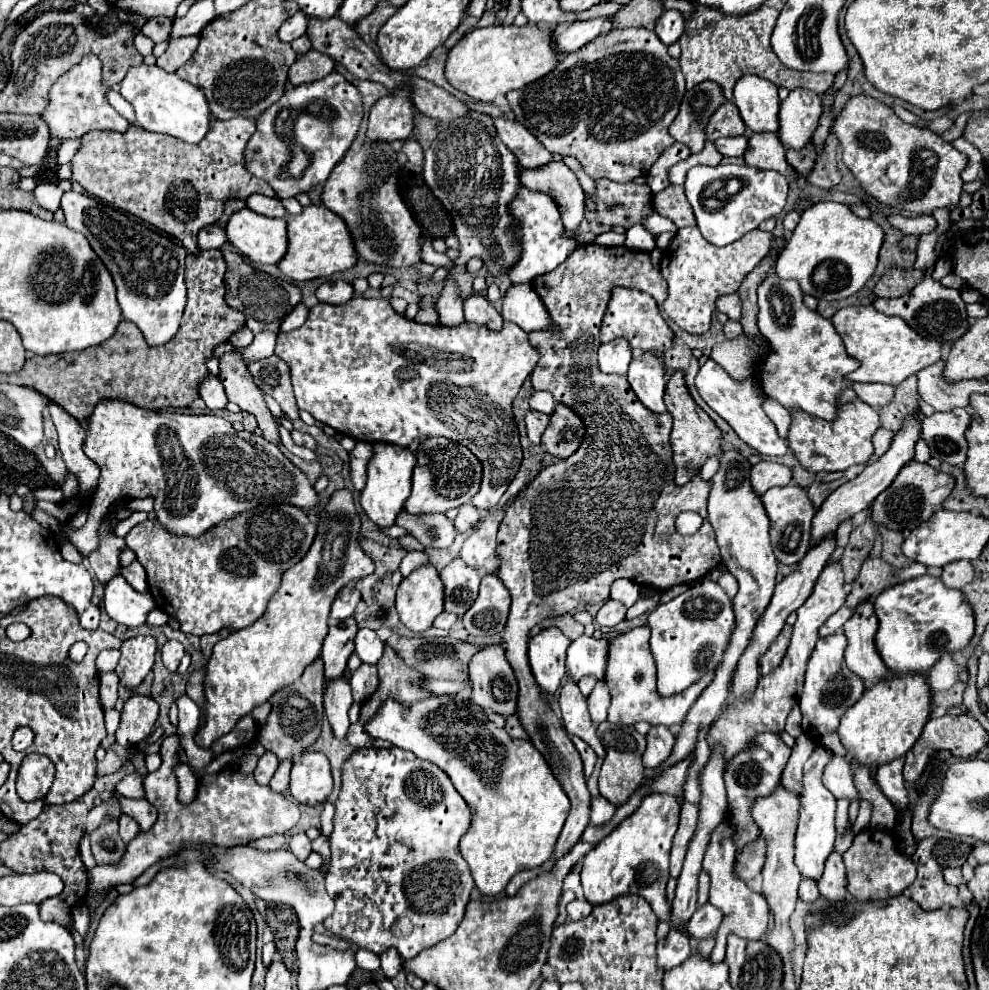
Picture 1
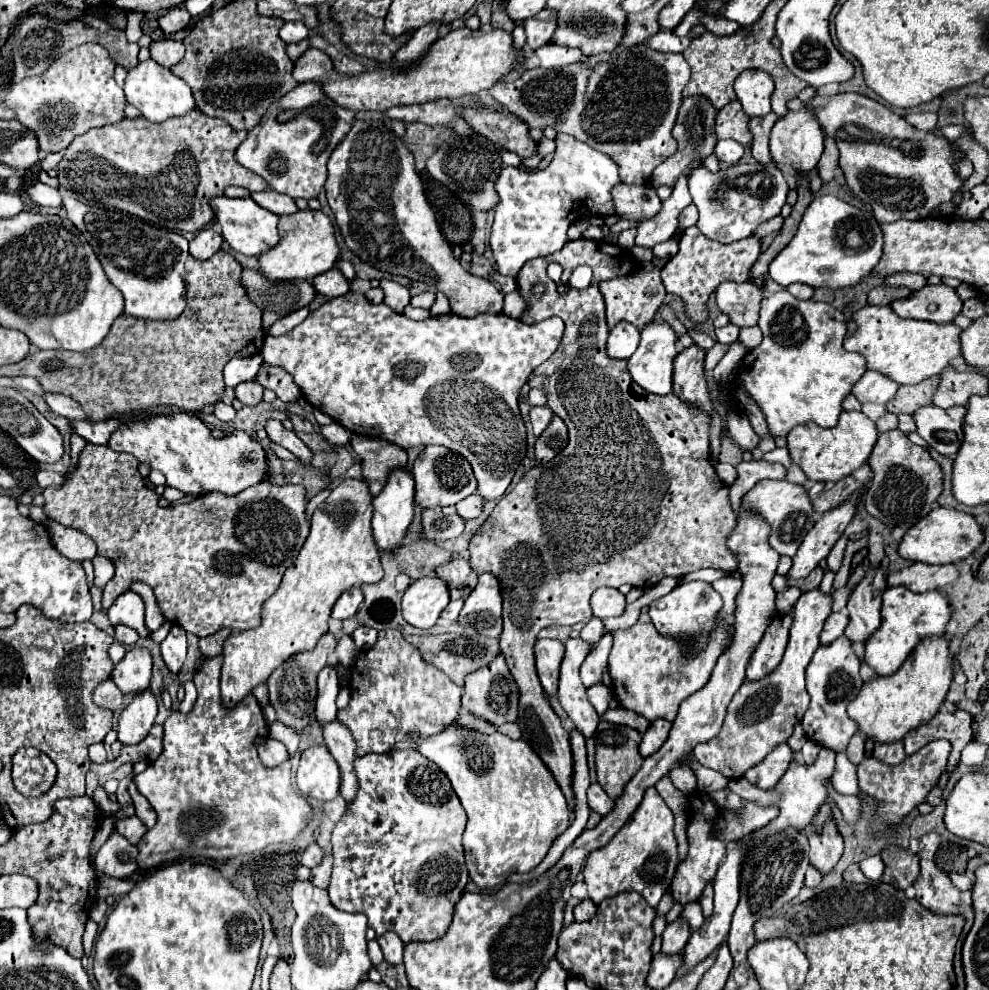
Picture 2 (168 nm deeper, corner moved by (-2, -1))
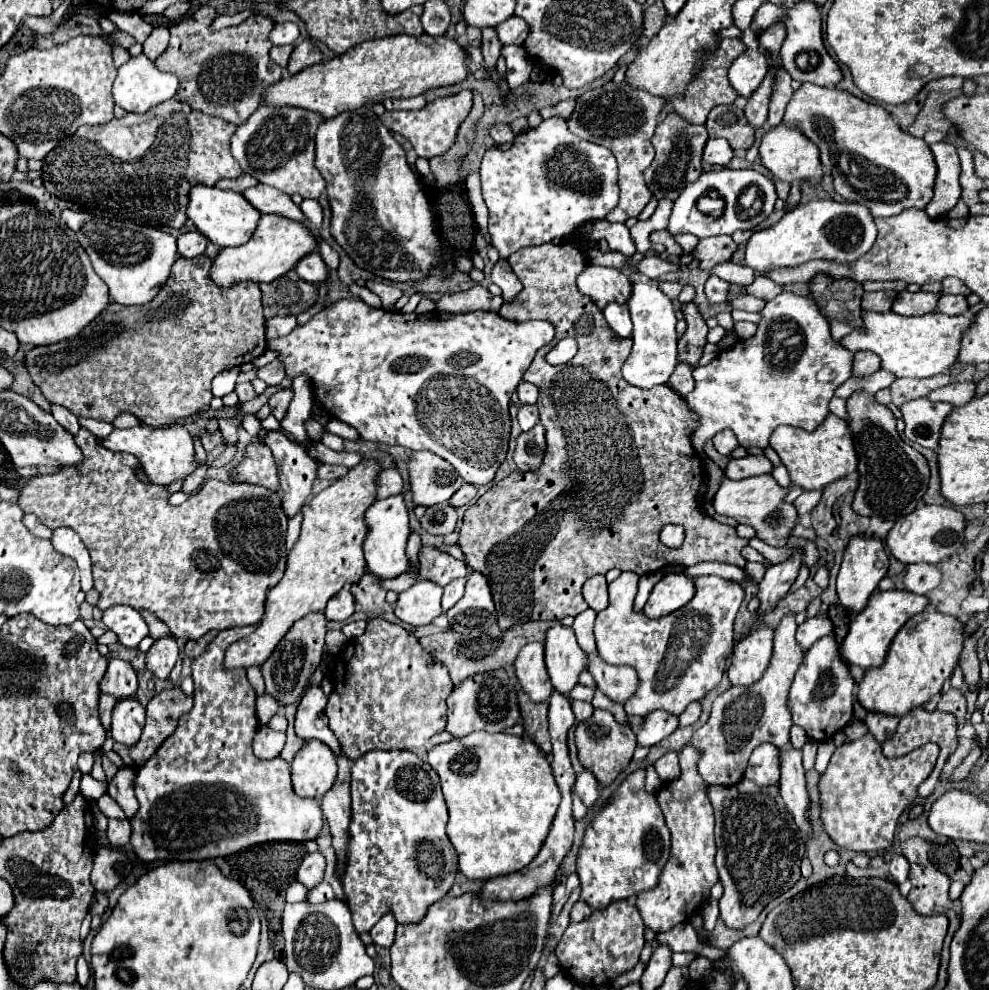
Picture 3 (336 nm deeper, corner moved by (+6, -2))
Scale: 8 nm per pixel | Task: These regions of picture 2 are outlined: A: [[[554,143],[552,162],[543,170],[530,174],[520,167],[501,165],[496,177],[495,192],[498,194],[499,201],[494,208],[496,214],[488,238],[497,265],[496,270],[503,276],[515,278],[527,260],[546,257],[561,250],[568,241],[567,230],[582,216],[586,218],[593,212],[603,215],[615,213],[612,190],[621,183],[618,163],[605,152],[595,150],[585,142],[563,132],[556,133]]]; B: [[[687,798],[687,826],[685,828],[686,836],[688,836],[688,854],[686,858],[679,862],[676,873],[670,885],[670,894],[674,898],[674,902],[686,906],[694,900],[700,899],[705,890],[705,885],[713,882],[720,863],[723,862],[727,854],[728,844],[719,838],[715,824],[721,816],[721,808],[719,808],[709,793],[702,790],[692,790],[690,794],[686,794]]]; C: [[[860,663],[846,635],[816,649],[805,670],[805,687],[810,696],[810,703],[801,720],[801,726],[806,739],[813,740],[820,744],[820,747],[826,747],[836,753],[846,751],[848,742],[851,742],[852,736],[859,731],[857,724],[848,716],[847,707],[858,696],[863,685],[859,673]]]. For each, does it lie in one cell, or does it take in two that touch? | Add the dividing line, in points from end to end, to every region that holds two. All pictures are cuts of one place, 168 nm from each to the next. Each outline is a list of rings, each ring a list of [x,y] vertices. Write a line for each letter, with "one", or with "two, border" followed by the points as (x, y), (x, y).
A: one
B: one
C: one

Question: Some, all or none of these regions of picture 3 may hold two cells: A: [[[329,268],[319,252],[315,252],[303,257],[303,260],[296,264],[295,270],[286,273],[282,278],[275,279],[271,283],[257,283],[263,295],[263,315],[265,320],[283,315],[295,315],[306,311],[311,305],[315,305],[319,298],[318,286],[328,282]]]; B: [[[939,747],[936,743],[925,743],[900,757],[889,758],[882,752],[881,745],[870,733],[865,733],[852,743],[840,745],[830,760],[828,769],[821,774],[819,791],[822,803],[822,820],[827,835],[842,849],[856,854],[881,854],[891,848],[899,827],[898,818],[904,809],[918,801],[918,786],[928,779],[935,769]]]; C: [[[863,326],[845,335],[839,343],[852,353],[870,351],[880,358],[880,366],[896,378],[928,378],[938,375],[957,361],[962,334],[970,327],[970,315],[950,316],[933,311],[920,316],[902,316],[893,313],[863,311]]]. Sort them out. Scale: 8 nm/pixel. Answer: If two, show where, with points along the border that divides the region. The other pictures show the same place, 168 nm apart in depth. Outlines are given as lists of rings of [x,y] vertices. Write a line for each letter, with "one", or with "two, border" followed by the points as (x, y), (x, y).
A: two, border (295, 270), (294, 272), (301, 279), (317, 286)
B: one
C: one

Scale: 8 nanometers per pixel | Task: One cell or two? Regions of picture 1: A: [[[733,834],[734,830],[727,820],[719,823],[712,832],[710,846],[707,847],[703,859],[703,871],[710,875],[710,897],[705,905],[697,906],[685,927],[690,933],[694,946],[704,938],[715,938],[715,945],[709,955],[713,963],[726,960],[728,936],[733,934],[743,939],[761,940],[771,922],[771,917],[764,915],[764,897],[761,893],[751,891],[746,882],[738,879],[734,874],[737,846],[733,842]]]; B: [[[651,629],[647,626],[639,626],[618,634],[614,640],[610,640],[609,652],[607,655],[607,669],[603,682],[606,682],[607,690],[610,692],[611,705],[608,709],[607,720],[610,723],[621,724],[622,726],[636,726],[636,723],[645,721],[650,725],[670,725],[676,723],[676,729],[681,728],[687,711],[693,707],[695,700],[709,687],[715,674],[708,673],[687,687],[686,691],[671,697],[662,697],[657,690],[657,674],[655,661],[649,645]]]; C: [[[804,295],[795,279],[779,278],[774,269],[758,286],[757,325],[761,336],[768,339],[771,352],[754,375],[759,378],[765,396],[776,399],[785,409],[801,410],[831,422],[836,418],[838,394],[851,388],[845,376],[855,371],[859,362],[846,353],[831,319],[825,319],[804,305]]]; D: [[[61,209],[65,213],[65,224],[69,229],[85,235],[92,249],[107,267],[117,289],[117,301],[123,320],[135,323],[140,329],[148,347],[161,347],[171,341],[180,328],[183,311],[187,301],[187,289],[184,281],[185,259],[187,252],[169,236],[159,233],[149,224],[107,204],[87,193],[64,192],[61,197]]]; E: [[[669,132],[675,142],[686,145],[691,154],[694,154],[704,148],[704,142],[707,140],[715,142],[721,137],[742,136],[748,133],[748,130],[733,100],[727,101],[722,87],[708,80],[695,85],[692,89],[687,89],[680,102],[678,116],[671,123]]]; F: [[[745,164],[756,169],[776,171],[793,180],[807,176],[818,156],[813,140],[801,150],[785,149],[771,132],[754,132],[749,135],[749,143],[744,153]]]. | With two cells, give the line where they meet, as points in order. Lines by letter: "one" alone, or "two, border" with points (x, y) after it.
A: two, border (708, 902), (713, 904), (722, 915), (714, 936)
B: one
C: one
D: one
E: two, border (726, 101), (707, 119), (704, 128), (707, 139)
F: two, border (786, 149), (784, 151), (785, 160), (798, 176)

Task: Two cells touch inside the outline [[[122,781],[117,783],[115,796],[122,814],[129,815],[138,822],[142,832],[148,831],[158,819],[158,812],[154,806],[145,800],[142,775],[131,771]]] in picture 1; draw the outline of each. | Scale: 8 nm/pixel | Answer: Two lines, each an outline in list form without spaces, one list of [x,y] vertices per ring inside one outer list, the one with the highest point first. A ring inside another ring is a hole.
[[[133,770],[131,772],[131,775],[126,775],[122,781],[117,783],[114,794],[124,795],[130,799],[145,800],[142,775]]]
[[[115,794],[115,796],[118,800],[120,810],[122,810],[122,814],[133,817],[138,822],[142,832],[148,831],[156,823],[158,812],[147,800],[130,799],[120,794]]]

